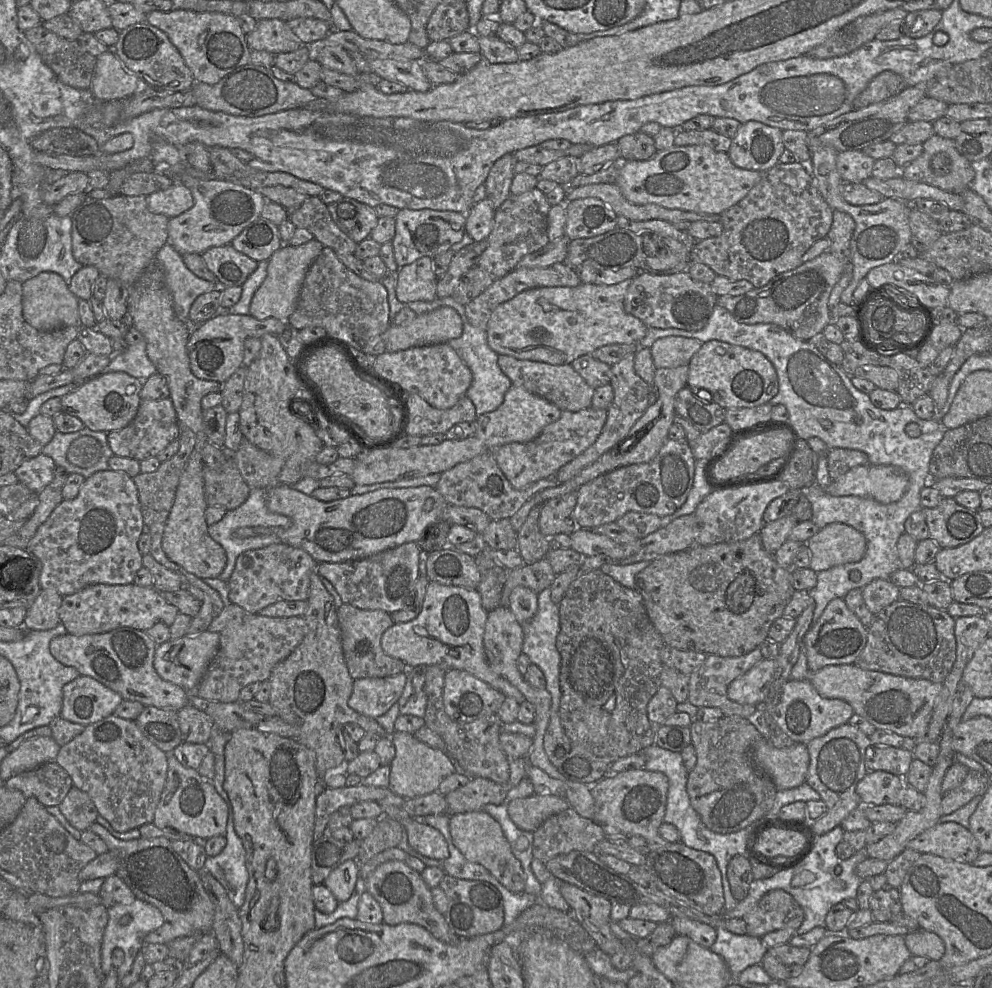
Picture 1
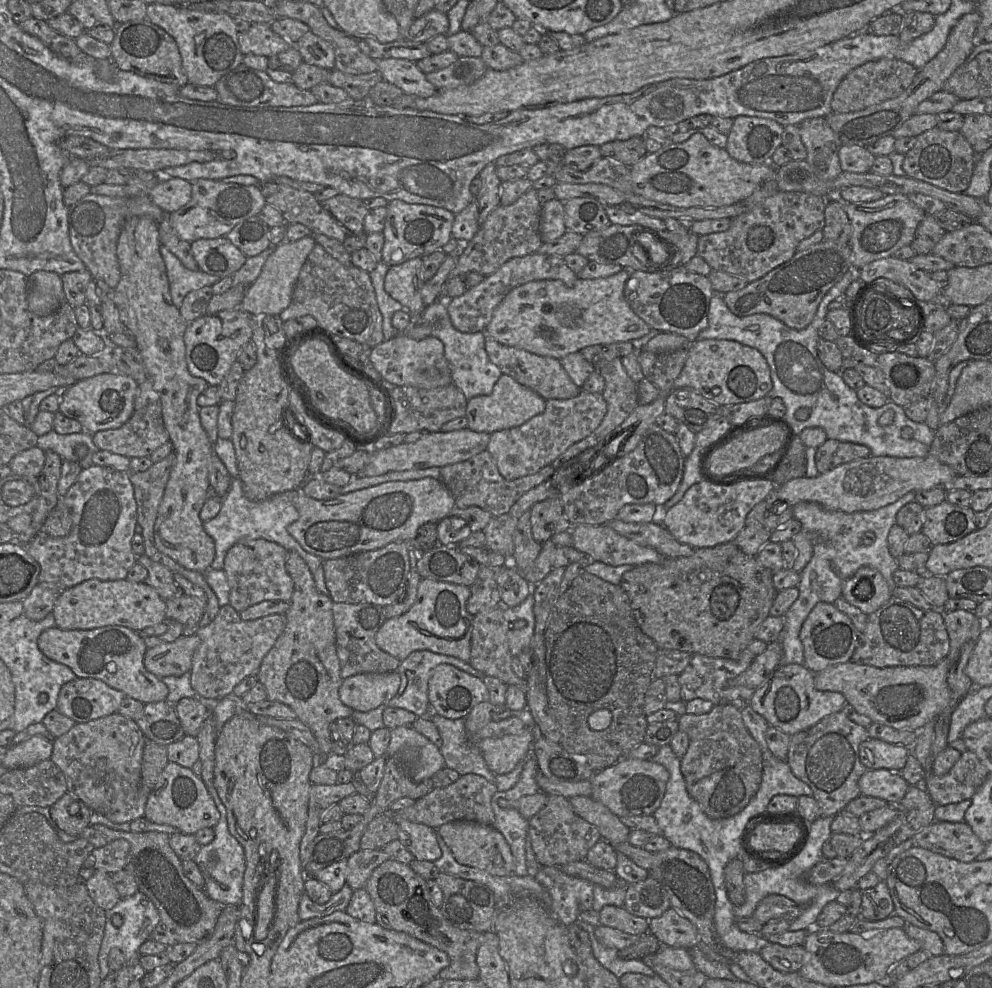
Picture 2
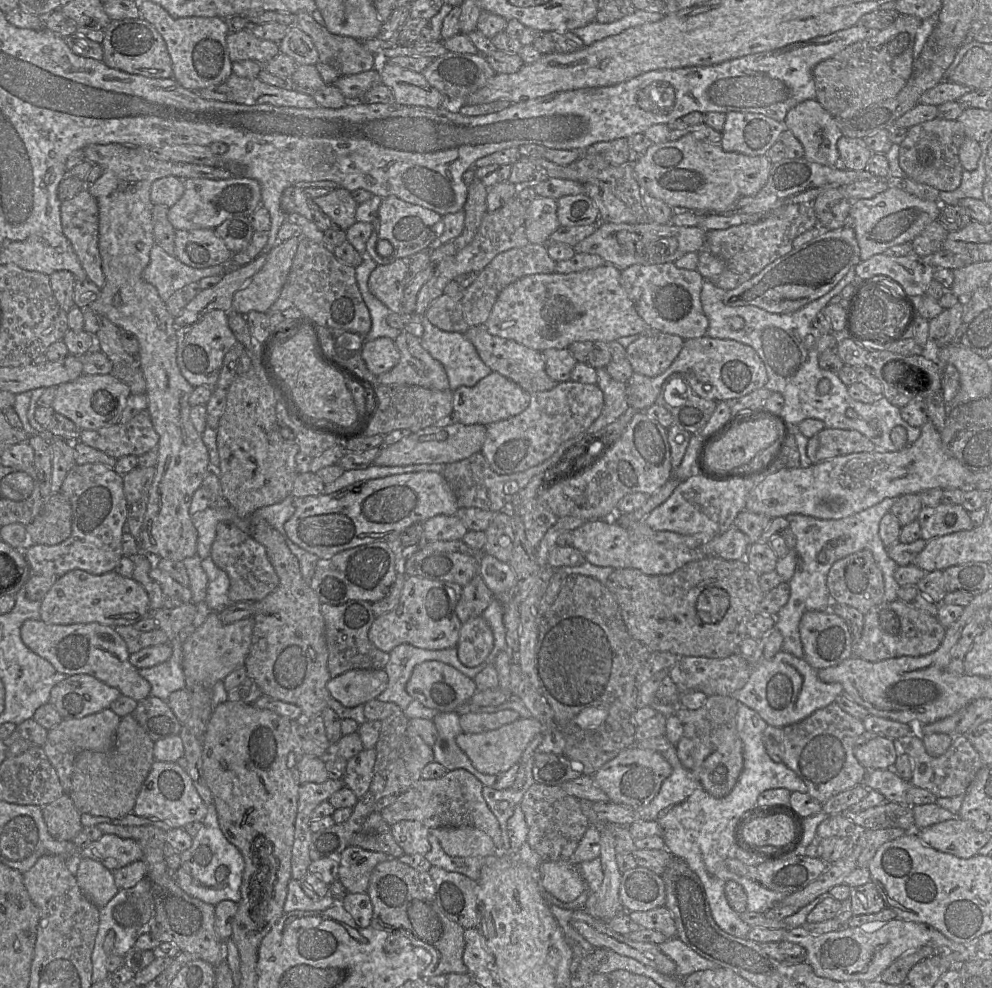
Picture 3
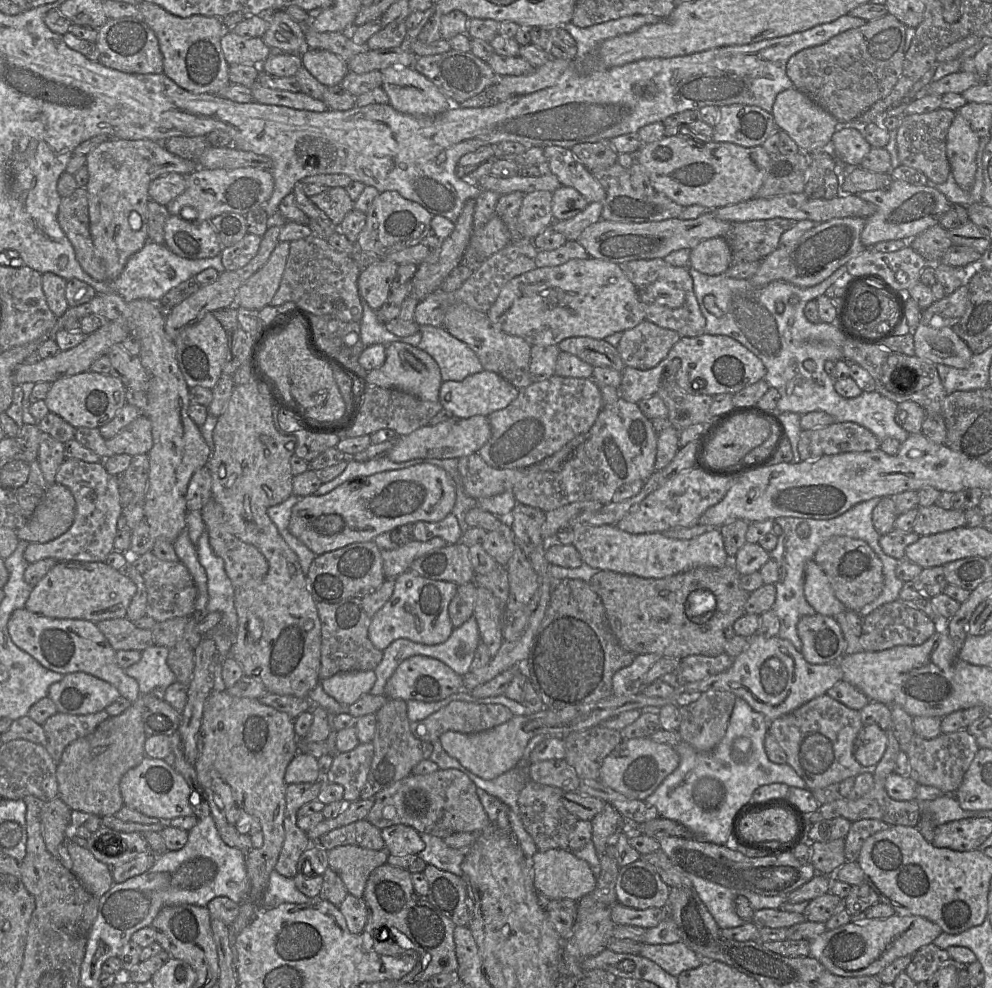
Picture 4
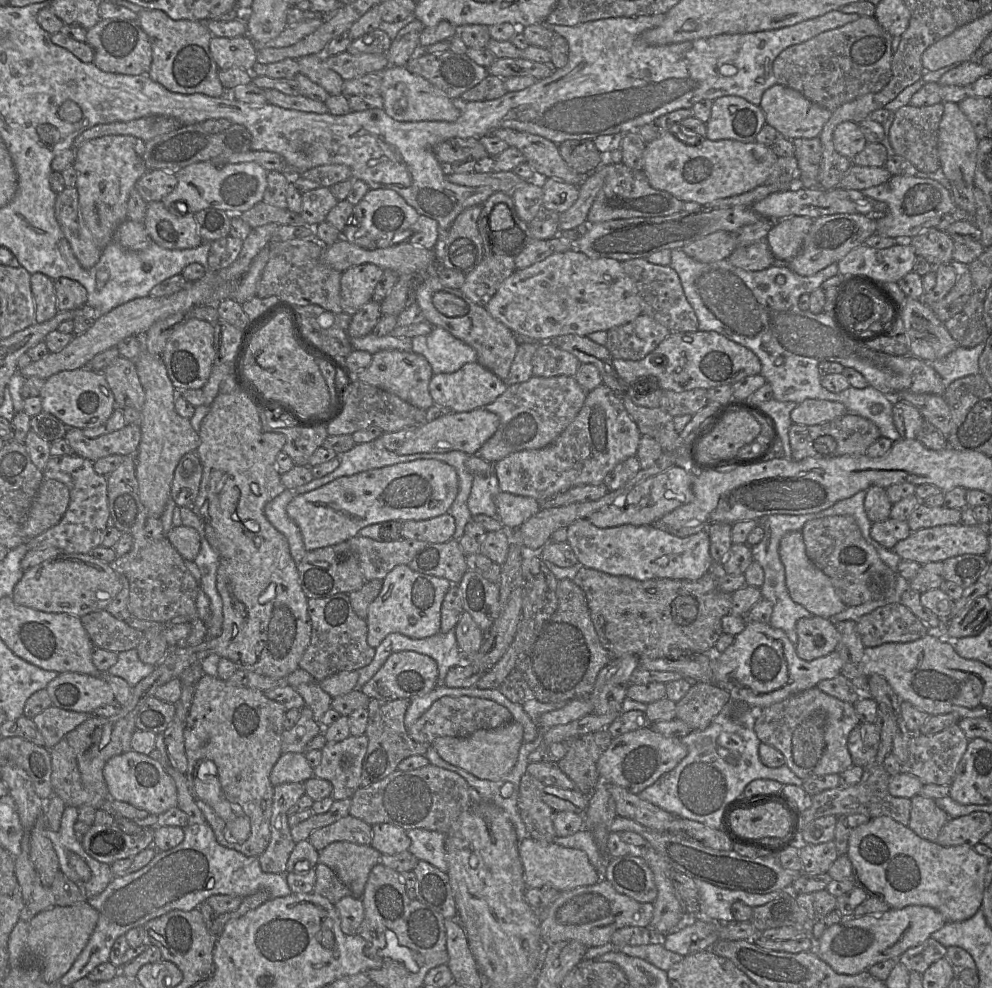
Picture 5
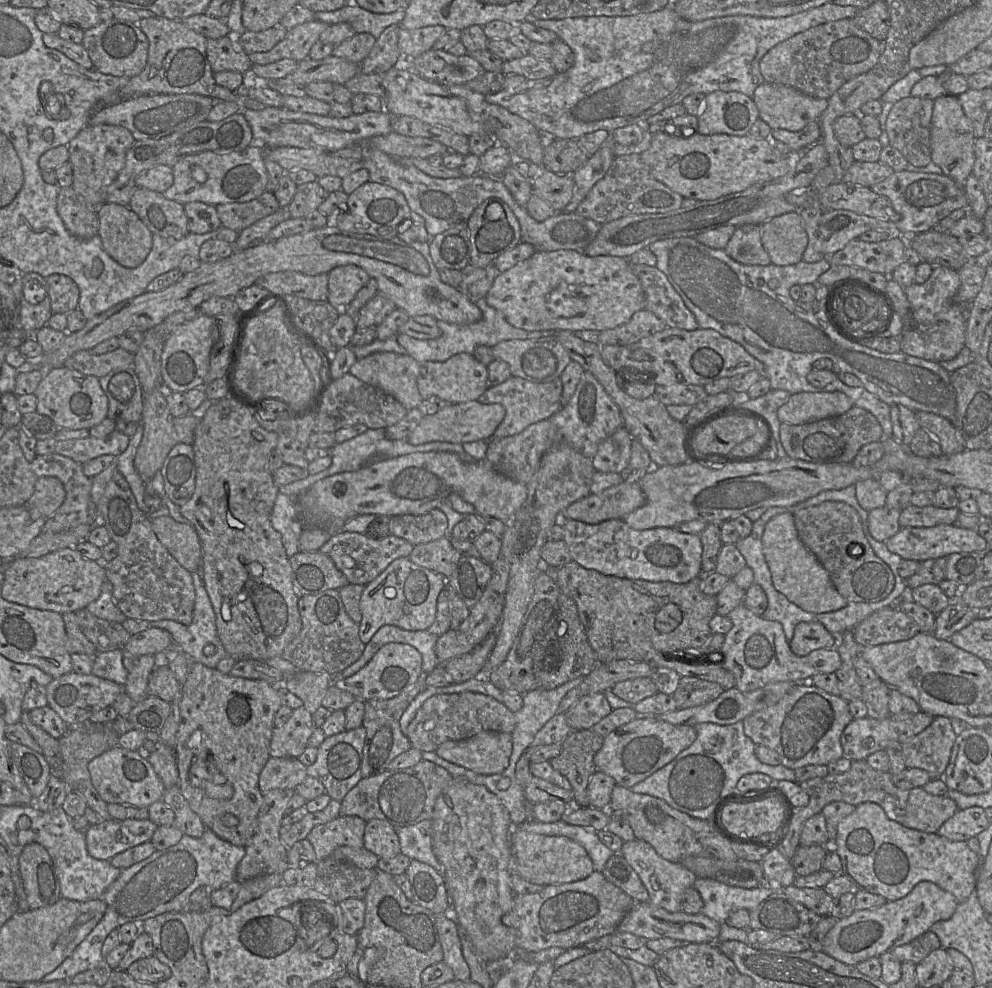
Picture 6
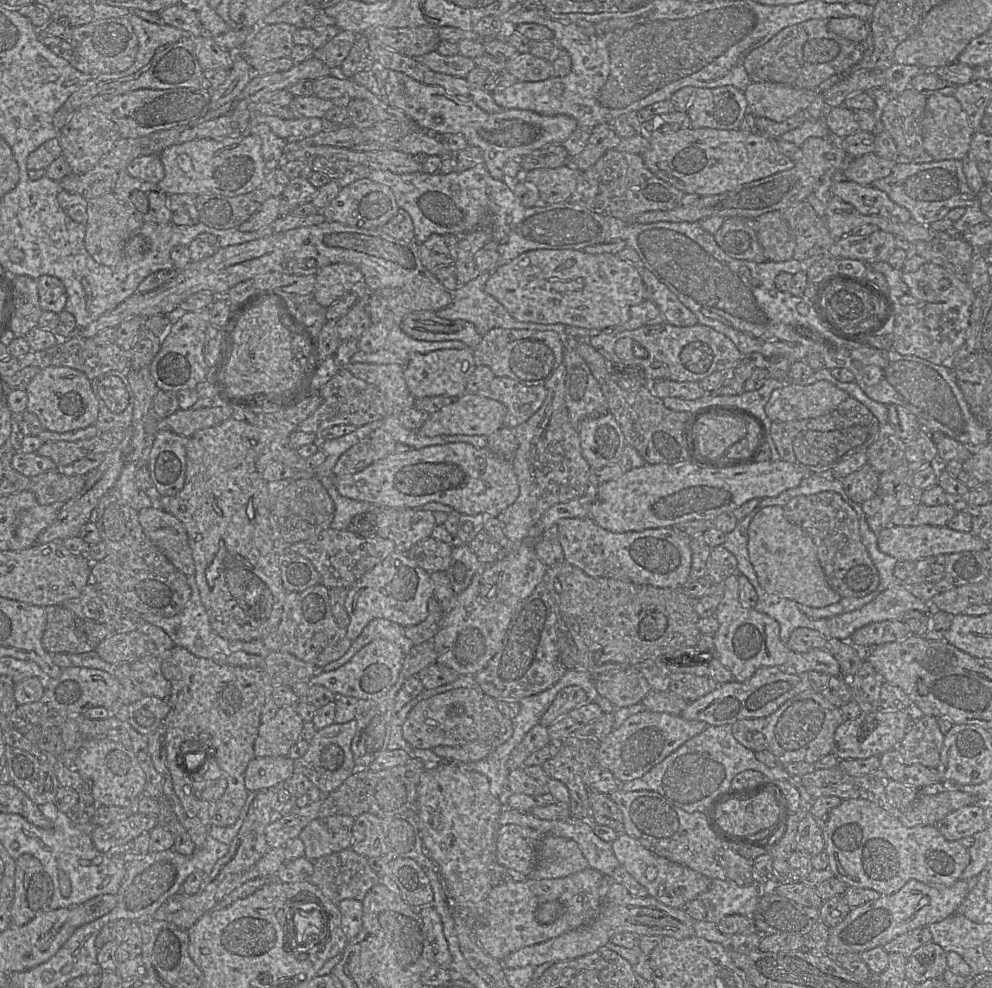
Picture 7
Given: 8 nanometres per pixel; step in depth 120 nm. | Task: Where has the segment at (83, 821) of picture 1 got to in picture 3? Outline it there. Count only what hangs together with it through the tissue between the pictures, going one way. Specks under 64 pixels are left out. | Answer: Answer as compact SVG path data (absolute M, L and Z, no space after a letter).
M63 794L42 808L42 815L48 833L56 841L72 841L83 827L81 813L68 795Z

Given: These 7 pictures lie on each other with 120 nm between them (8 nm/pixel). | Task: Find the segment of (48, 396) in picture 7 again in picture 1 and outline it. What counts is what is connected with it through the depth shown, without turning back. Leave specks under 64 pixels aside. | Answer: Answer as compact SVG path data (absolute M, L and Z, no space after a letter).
M109 372L79 384L77 390L61 397L62 411L79 418L90 430L106 433L118 431L136 416L141 403L141 380L125 372Z

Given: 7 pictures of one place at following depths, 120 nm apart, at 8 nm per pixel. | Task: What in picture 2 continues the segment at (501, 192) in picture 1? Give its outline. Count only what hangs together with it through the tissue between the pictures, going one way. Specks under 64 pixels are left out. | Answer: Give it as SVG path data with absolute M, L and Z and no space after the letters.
M490 163L480 173L482 187L476 196L479 209L478 222L480 226L500 205L502 181L497 176L496 169L497 165L495 163Z

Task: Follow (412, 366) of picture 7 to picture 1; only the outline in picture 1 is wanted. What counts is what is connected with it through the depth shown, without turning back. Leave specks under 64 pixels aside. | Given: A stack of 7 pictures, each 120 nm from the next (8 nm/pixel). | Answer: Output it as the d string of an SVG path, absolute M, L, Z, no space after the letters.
M513 384L505 393L503 403L496 410L476 418L475 435L488 449L497 449L512 442L529 442L536 438L547 425L558 420L561 412L562 410L553 403Z

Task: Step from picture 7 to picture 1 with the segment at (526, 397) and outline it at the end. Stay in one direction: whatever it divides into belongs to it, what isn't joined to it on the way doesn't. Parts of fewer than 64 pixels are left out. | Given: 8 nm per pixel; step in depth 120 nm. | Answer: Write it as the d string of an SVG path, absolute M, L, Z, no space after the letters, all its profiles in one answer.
M592 406L571 412L564 410L558 420L547 425L533 440L512 442L493 449L498 466L513 487L522 489L547 478L590 447L600 435L607 418L607 410Z

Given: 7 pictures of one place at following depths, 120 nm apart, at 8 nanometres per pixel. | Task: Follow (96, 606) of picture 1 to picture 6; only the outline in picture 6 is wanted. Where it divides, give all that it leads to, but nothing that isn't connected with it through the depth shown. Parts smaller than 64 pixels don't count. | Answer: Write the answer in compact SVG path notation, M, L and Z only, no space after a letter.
M67 547L37 558L18 556L11 560L6 560L3 567L1 593L3 598L9 602L64 614L84 609L91 602L95 601L100 596L106 581L103 561L90 560L82 556L76 547Z

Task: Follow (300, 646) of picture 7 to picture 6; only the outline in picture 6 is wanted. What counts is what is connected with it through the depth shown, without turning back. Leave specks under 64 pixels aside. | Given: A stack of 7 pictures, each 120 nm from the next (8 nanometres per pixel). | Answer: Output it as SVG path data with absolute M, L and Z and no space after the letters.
M329 589L318 594L301 596L298 610L302 622L301 631L285 647L281 656L299 671L340 675L361 657L365 644L359 637L359 624L347 614L339 590Z

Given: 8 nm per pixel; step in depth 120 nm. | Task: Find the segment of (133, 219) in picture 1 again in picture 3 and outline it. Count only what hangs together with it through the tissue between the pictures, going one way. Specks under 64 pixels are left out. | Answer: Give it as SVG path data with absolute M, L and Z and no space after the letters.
M88 189L62 202L61 223L88 279L101 289L106 279L98 246L99 208Z

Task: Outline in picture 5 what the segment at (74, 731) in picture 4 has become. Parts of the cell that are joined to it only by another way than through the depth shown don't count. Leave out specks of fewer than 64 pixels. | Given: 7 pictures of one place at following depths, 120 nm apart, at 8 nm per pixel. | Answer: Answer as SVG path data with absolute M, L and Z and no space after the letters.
M50 706L32 720L41 733L49 751L69 732L92 717L93 713L72 712Z

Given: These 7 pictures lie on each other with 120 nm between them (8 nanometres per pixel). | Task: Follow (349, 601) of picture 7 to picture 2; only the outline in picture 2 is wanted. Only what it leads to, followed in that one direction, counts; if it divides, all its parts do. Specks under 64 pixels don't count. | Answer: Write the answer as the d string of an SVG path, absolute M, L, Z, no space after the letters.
M422 578L411 608L399 617L386 619L378 630L377 646L400 661L414 651L425 650L469 663L474 617L466 609L470 594L470 587Z

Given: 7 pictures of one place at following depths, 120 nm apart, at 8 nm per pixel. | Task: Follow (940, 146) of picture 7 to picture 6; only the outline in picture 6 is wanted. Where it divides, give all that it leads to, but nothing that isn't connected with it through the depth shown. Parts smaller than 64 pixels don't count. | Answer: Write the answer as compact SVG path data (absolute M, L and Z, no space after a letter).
M945 95L935 99L933 102L930 136L931 160L942 169L944 175L951 178L959 187L964 188L968 176L973 172L975 161L974 143L976 137L973 124L965 115L957 96Z

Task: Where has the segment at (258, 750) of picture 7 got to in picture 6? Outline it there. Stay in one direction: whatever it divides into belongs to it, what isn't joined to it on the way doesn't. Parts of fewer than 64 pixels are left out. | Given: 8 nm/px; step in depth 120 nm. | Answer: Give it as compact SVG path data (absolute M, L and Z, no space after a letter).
M304 707L297 708L292 711L288 721L279 727L274 727L270 742L270 757L276 758L298 758L308 747L308 740L315 730L315 725L310 714Z

